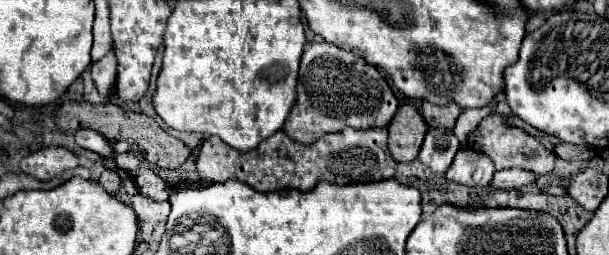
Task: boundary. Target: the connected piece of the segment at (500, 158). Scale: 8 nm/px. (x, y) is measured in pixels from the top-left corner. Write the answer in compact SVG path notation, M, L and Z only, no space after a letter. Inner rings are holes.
M490 114L486 116L478 128L468 136L468 146L476 152L482 152L486 156L490 156L490 160L494 162L496 170L504 170L504 168L522 168L532 172L534 176L550 176L554 170L554 162L556 162L556 154L546 150L534 136L530 136L526 130L522 128L510 128L504 122L506 118L500 114Z

